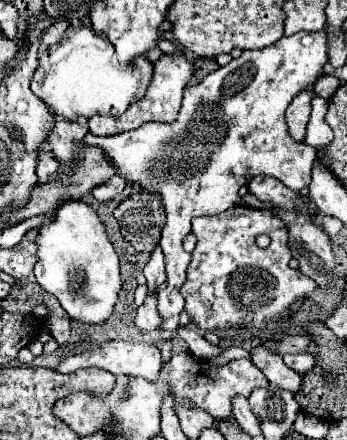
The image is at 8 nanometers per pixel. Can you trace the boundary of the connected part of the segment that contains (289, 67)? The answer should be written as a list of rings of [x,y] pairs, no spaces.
[[[299,31],[291,37],[281,37],[277,43],[265,49],[243,51],[241,57],[233,59],[225,67],[209,73],[201,83],[189,85],[183,95],[181,109],[173,123],[145,123],[139,129],[97,137],[87,133],[83,137],[83,145],[99,147],[107,161],[115,167],[117,175],[121,175],[127,183],[139,185],[149,193],[163,195],[163,207],[167,221],[163,225],[161,249],[167,261],[167,281],[165,289],[159,291],[159,315],[161,315],[161,331],[175,331],[179,327],[179,315],[183,311],[183,297],[179,293],[181,283],[185,281],[185,269],[191,261],[191,253],[183,251],[181,241],[187,233],[191,233],[191,219],[201,215],[217,215],[241,203],[239,191],[255,177],[255,175],[271,175],[279,179],[285,187],[299,191],[305,189],[311,181],[311,165],[315,161],[315,149],[295,143],[285,125],[285,109],[301,91],[313,91],[313,85],[323,75],[323,65],[327,63],[327,37],[325,31]]]

